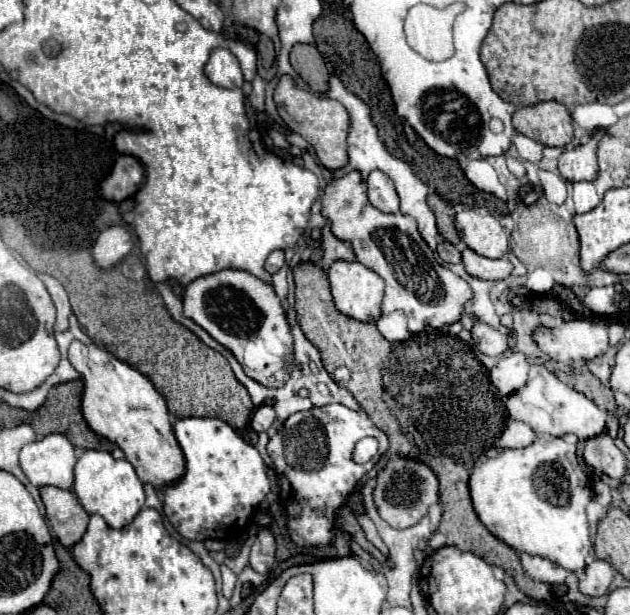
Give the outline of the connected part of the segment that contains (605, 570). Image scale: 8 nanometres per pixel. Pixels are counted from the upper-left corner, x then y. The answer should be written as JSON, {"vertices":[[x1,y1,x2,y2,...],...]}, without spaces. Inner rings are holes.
{"vertices":[[593,559,587,565,583,577,579,579,579,591,589,597,605,595,611,585,611,579,613,579,613,567,607,561]]}

